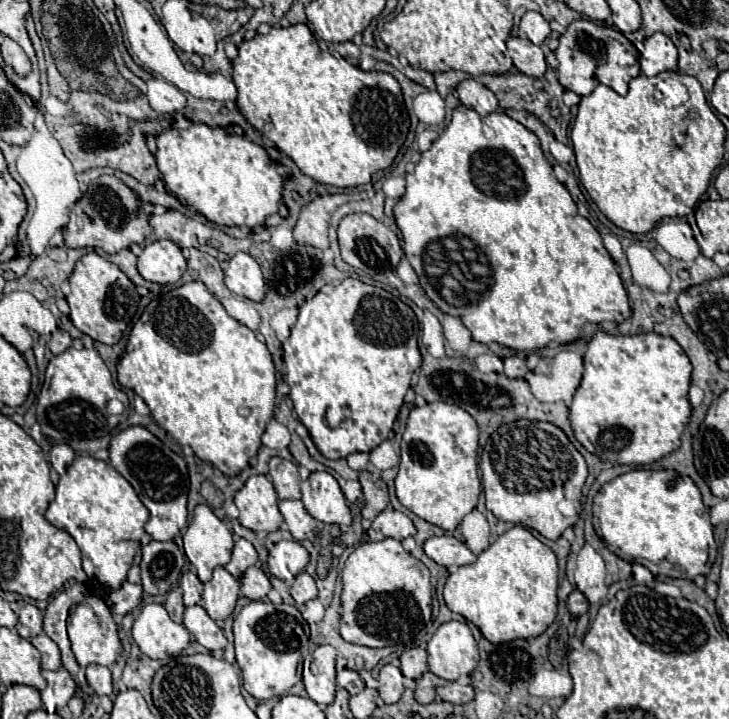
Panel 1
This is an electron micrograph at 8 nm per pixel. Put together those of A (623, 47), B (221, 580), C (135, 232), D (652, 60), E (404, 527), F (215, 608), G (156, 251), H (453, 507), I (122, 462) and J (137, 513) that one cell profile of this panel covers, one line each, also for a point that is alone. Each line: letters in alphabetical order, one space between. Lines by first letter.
A
B F
C
D
E
G
H
I
J

